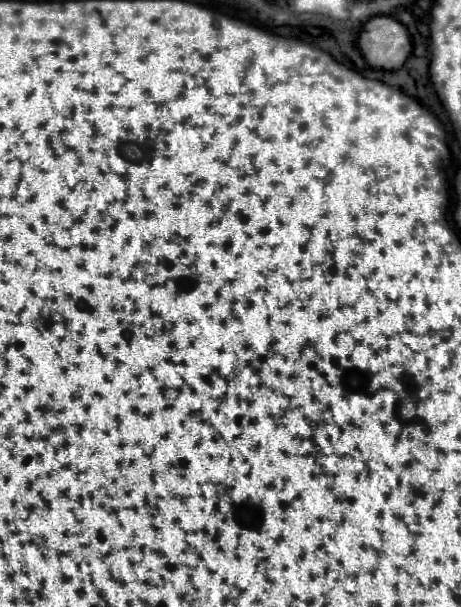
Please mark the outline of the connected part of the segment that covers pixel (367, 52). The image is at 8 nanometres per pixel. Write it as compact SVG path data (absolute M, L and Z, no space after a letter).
M390 16L370 18L358 46L366 62L378 70L400 70L412 52L408 30Z

